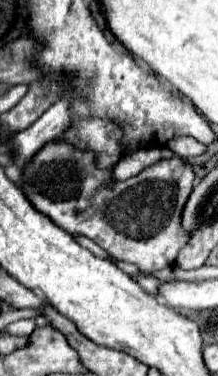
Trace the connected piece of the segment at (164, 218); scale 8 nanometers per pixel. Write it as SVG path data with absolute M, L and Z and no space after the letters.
M60 138L60 140L52 140L52 142L48 142L40 152L36 152L36 154L32 156L32 160L24 166L22 176L20 176L20 190L24 192L24 196L30 200L30 204L32 204L40 214L48 216L58 228L62 228L64 232L68 232L68 234L72 234L72 236L82 234L82 236L94 240L100 248L104 248L106 252L110 252L116 260L120 260L120 262L130 262L130 264L138 266L140 272L158 272L158 270L164 270L164 268L168 268L168 266L174 266L174 264L176 264L176 256L178 256L178 252L190 242L190 232L186 232L186 230L182 228L182 210L184 210L186 200L188 200L190 192L192 192L192 186L194 186L194 172L192 172L192 168L188 166L188 162L182 160L182 158L160 160L160 162L152 164L150 168L144 168L138 176L128 178L128 180L124 180L124 182L122 182L122 180L116 182L116 180L112 178L112 168L108 168L108 170L98 168L94 152L90 152L90 150L80 150L80 148L76 148L74 144L64 142L62 138Z

